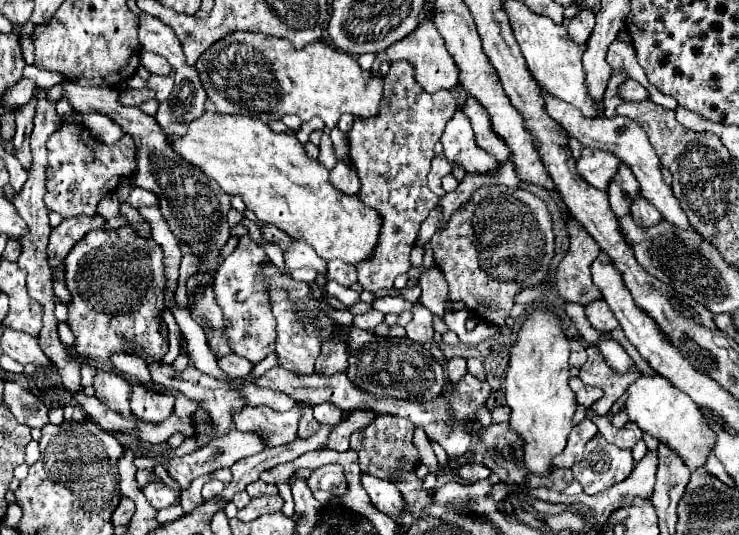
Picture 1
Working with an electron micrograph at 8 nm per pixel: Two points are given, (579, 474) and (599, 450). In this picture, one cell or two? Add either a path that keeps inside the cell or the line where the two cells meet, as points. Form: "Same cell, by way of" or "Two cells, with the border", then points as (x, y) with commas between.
Same cell, by way of (587, 463)

